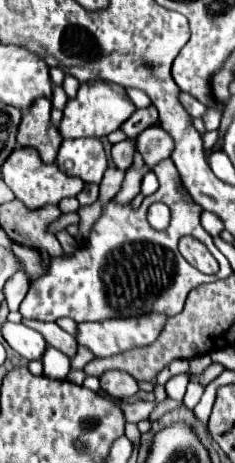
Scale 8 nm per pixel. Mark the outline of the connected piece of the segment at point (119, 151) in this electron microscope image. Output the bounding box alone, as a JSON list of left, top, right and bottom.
[111,139,135,171]

